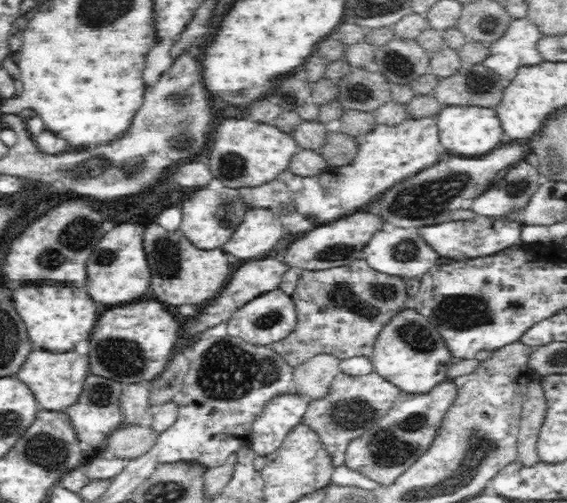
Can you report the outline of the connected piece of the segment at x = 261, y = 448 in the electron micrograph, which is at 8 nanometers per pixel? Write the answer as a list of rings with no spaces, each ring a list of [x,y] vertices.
[[[295,392],[271,399],[264,413],[253,421],[253,438],[249,446],[255,454],[266,457],[280,449],[289,432],[302,424],[310,401]]]

